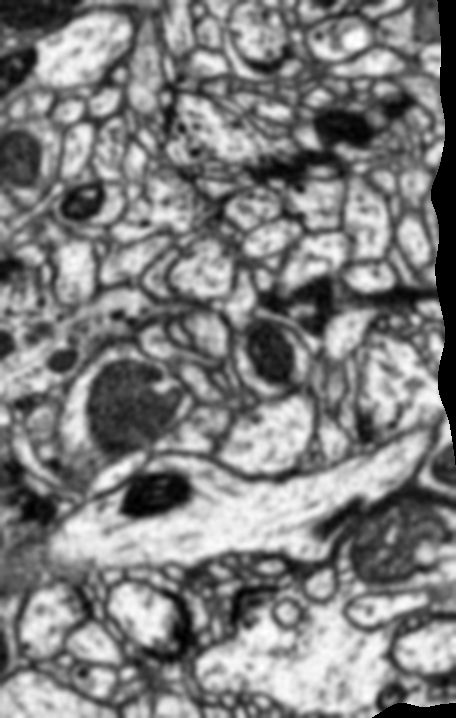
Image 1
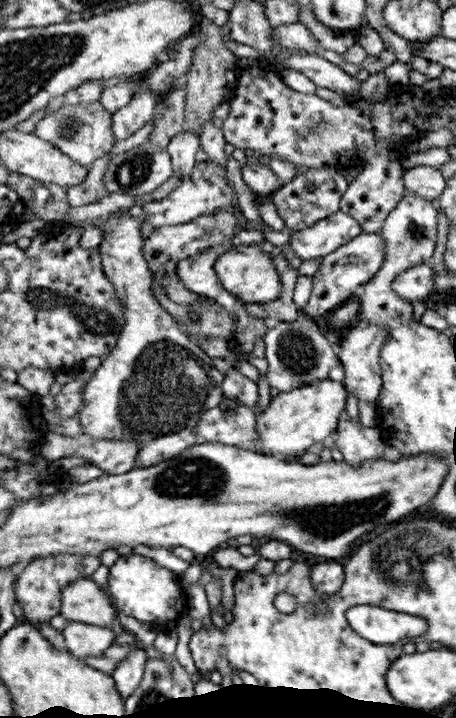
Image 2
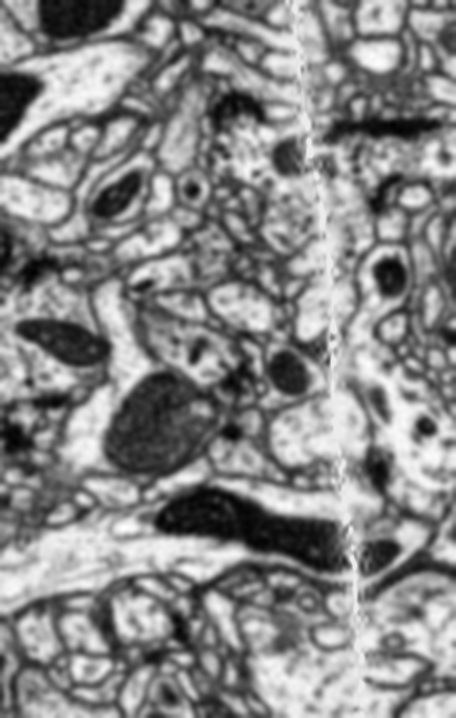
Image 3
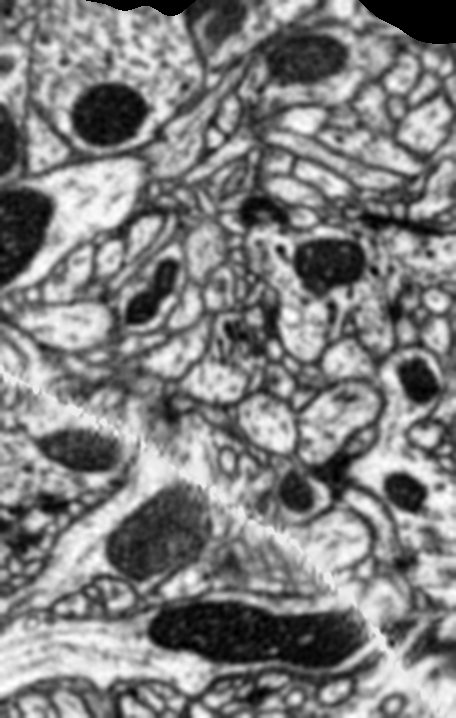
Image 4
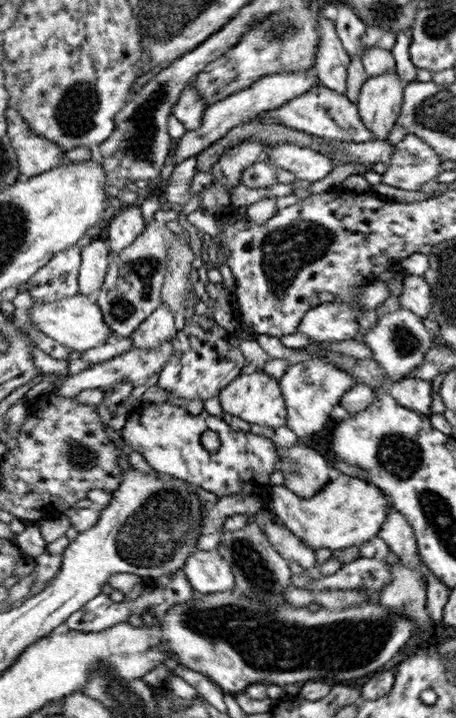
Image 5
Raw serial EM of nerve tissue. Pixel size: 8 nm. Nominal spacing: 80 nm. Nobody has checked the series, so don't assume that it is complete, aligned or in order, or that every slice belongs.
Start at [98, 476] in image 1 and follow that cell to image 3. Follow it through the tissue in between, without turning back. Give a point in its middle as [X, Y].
[196, 472]

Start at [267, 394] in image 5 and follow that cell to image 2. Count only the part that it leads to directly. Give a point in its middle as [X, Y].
[246, 272]

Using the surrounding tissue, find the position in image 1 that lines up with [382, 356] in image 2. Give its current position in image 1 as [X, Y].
[352, 356]

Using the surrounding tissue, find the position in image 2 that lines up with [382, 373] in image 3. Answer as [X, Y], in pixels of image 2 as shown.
[399, 328]

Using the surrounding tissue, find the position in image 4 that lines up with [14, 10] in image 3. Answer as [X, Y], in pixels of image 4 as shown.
[41, 109]

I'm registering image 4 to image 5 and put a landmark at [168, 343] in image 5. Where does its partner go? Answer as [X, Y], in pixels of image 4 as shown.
[196, 341]

